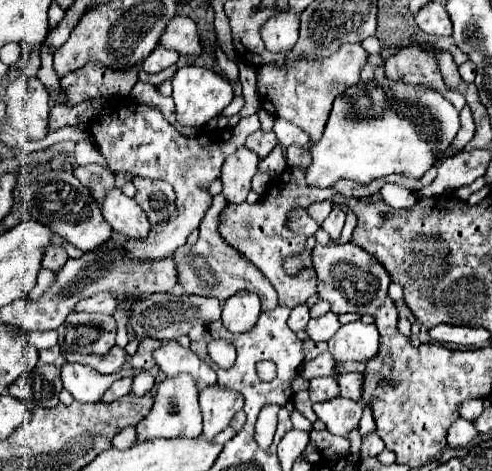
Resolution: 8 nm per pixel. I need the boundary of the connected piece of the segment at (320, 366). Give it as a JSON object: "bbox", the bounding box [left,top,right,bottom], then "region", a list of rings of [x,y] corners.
{"bbox":[300,353,338,379],"region":[[[322,353],[318,355],[316,359],[312,361],[306,361],[302,365],[302,371],[300,371],[302,377],[306,379],[314,379],[314,377],[320,377],[320,375],[338,375],[338,369],[334,367],[334,359],[330,353]]]}

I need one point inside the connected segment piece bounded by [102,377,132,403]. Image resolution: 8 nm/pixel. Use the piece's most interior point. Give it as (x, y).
(122, 387)

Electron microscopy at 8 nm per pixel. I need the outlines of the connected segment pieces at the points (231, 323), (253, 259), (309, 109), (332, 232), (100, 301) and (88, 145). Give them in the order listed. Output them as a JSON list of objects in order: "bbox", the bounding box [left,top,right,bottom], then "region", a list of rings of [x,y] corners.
[{"bbox":[222,293,260,333],"region":[[[254,293],[232,295],[222,309],[222,323],[232,333],[246,333],[256,327],[260,317],[260,299]]]},{"bbox":[218,161,440,307],"region":[[[436,161],[434,167],[422,177],[422,179],[402,179],[402,175],[390,175],[390,179],[376,179],[374,183],[366,185],[366,187],[358,187],[358,183],[350,183],[350,181],[344,181],[342,183],[336,183],[334,189],[318,189],[318,187],[310,187],[306,183],[304,171],[298,167],[288,167],[282,175],[274,177],[270,181],[270,187],[258,203],[250,205],[250,203],[240,203],[240,205],[234,205],[234,203],[226,203],[226,207],[222,209],[220,213],[220,219],[218,219],[218,233],[220,237],[230,245],[234,247],[238,253],[242,253],[256,269],[260,269],[260,273],[270,279],[270,283],[274,285],[274,289],[278,291],[278,297],[280,297],[280,305],[288,305],[288,307],[296,307],[296,305],[302,305],[306,303],[308,297],[312,297],[316,293],[316,271],[314,269],[304,269],[300,275],[296,277],[288,277],[282,269],[282,261],[286,255],[292,255],[292,253],[300,253],[306,245],[306,237],[304,235],[294,235],[292,231],[286,231],[286,211],[290,211],[290,207],[308,207],[316,201],[324,201],[324,199],[330,199],[334,195],[342,195],[342,197],[356,197],[356,199],[364,199],[364,197],[370,197],[374,193],[378,193],[384,183],[398,183],[400,187],[404,189],[410,189],[410,191],[420,191],[422,187],[430,185],[434,181],[434,175],[437,175],[438,165],[440,161]]]},{"bbox":[258,43,368,143],"region":[[[346,43],[330,57],[322,59],[320,63],[318,63],[318,59],[286,61],[282,67],[278,67],[276,63],[266,63],[260,67],[260,73],[258,73],[260,103],[270,115],[282,117],[282,119],[298,125],[302,131],[308,133],[310,143],[316,143],[322,137],[332,101],[346,87],[356,85],[360,81],[360,71],[362,71],[366,59],[368,59],[366,51],[362,51],[360,43],[354,43],[354,45]]]},{"bbox":[322,205,346,239],"region":[[[334,205],[332,213],[326,217],[326,221],[322,223],[322,229],[330,235],[330,239],[338,239],[342,227],[344,227],[344,219],[346,219],[346,213],[342,211],[340,205]]]},{"bbox":[76,293,118,315],"region":[[[98,293],[98,295],[78,303],[76,311],[94,311],[94,313],[112,315],[116,311],[116,307],[118,307],[118,299],[112,293]]]},{"bbox":[74,140,108,168],"region":[[[83,140],[75,144],[74,147],[75,161],[78,165],[86,165],[89,163],[97,163],[108,168],[108,165],[100,155],[95,143],[92,140]]]}]

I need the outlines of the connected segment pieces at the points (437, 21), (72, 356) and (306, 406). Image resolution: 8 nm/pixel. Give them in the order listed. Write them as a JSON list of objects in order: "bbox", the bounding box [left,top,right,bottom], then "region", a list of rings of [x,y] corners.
[{"bbox":[414,1,452,35],"region":[[[438,1],[426,3],[416,15],[414,15],[416,25],[430,35],[452,35],[452,23],[450,17],[446,15],[446,9]]]},{"bbox":[62,345,126,375],"region":[[[114,345],[106,355],[76,355],[76,353],[68,353],[62,351],[62,357],[66,363],[80,363],[80,365],[88,365],[92,369],[96,369],[102,375],[114,373],[118,371],[124,361],[126,361],[126,351],[120,349],[118,345]]]},{"bbox":[292,391,318,423],"region":[[[298,391],[292,401],[294,401],[294,407],[296,407],[308,421],[312,421],[312,423],[318,421],[316,413],[312,411],[312,403],[310,403],[310,397],[308,397],[308,391]]]}]

